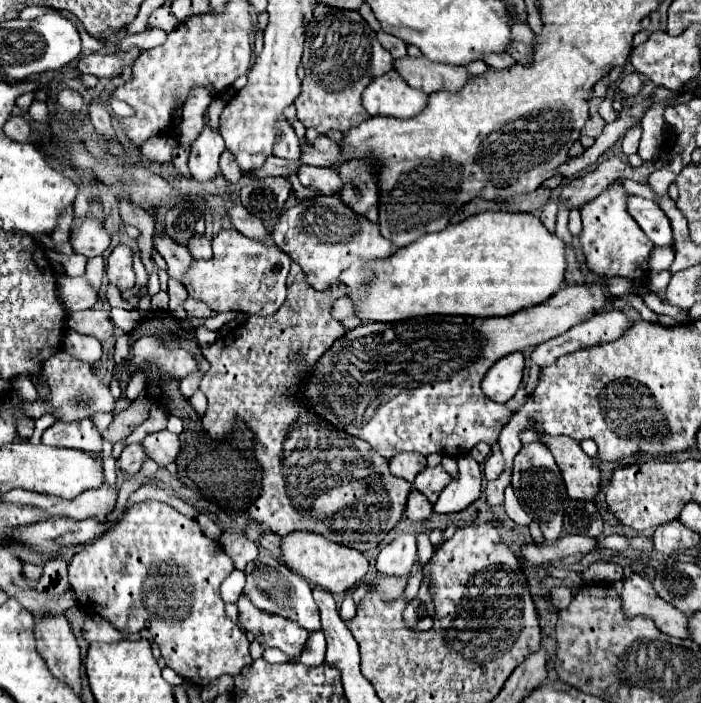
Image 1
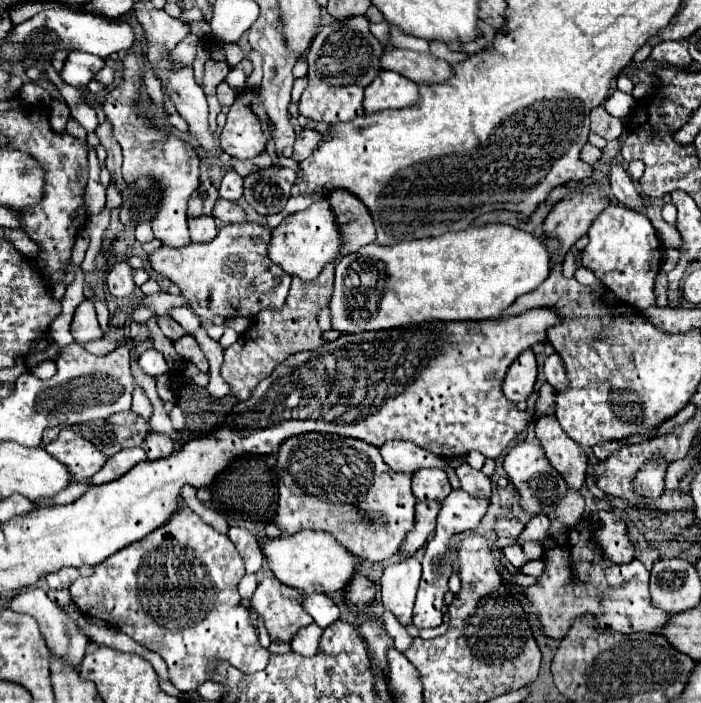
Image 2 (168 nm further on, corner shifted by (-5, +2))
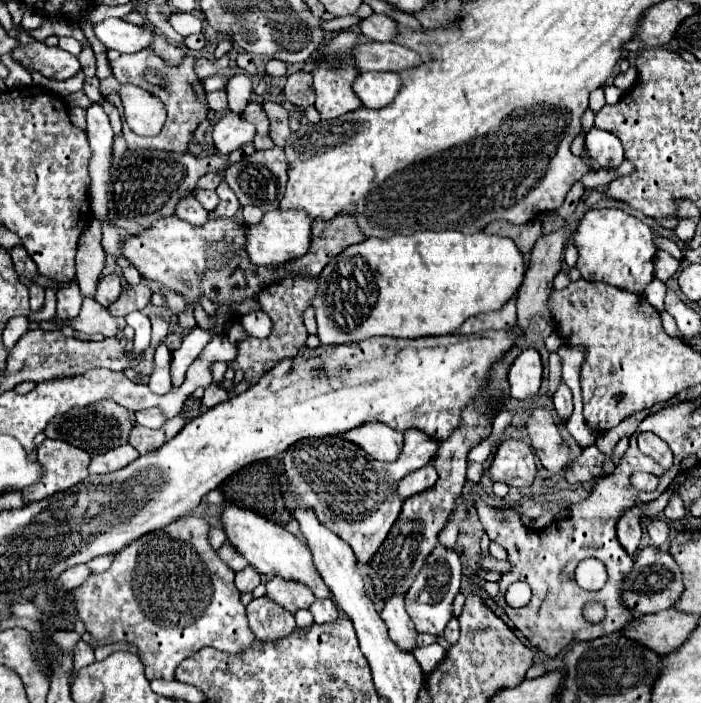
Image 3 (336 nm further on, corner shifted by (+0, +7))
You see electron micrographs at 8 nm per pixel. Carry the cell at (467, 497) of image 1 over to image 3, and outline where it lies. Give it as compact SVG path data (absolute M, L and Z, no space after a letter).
M436 546L434 552L428 556L424 568L420 570L416 582L406 594L406 612L412 618L418 632L444 636L444 628L452 618L452 602L460 592L460 578L462 578L460 556L454 550Z

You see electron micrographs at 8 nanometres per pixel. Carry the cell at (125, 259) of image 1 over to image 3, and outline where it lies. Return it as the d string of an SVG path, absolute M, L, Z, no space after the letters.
M108 274L108 276L100 278L94 298L96 298L98 304L108 308L112 302L118 300L120 292L122 292L122 280L120 280L120 276L118 274Z

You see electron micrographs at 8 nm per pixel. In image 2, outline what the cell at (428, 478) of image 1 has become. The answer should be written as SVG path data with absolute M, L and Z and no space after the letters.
M419 469L413 475L413 495L419 501L443 501L451 489L453 487L443 469Z

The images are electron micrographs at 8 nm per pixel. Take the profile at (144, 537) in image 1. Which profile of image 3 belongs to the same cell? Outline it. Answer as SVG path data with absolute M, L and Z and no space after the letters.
M184 516L162 532L150 532L128 544L102 574L92 574L74 590L78 616L98 646L128 642L138 648L148 680L172 680L176 666L204 646L236 654L250 648L254 632L246 620L246 608L234 586L234 572L218 558L208 542L208 522L200 516Z

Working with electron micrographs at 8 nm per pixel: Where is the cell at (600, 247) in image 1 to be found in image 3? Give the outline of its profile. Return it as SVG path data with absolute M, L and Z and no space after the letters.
M618 208L588 210L572 236L572 242L580 254L576 268L584 280L604 282L634 294L642 294L654 280L656 246L652 242L652 234L654 230L646 222L636 220Z

